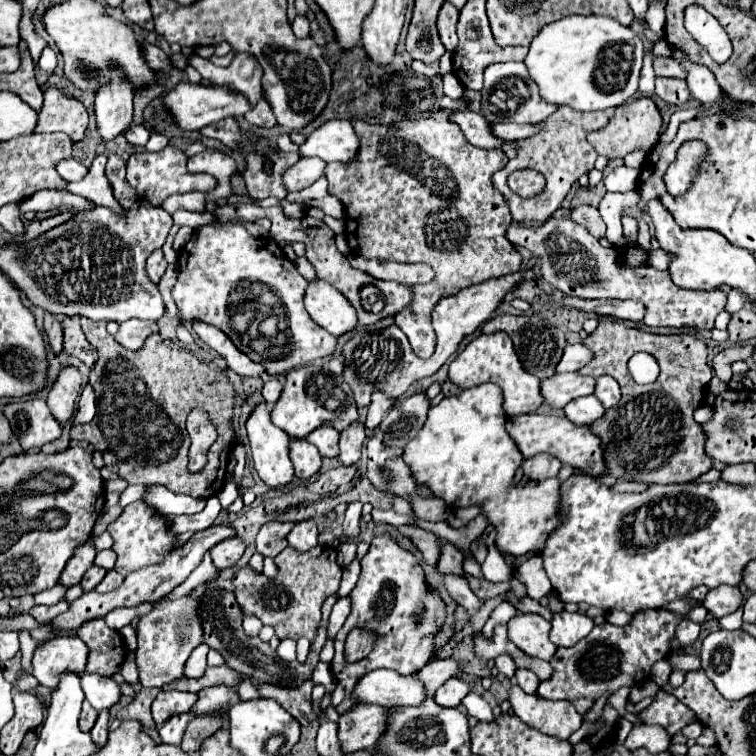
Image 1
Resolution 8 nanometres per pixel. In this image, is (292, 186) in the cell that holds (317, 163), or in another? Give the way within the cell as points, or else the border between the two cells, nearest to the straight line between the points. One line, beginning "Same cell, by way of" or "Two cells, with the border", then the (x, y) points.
Same cell, by way of (302, 175)

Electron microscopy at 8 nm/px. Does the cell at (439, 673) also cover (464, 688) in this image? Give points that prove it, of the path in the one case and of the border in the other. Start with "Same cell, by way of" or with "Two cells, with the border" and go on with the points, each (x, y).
Two cells, with the border (433, 696), (434, 693), (441, 686), (443, 686), (443, 684), (445, 684), (445, 682), (448, 682), (450, 681), (450, 679), (457, 677)

